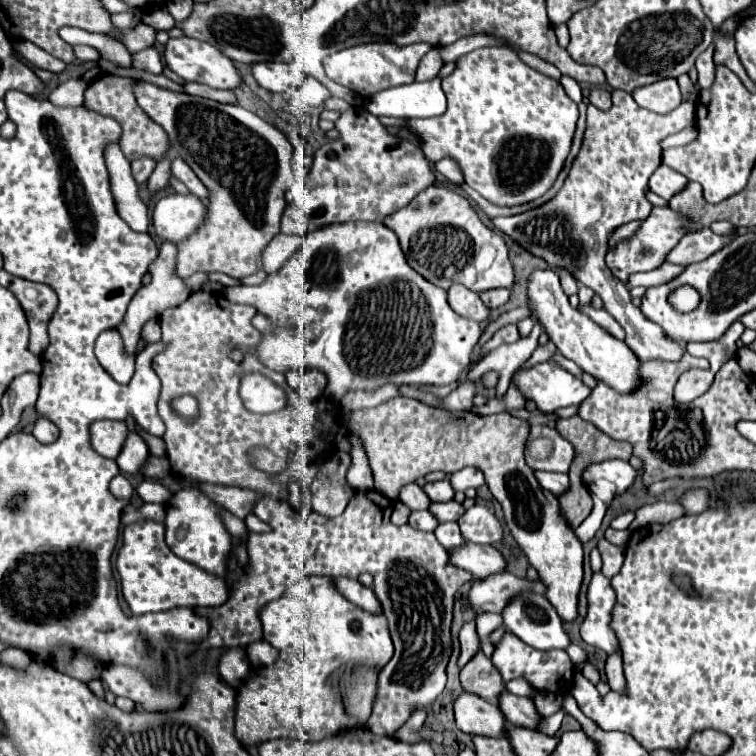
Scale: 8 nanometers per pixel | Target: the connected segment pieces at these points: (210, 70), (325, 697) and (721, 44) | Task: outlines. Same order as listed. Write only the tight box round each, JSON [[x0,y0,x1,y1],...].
[[163,37,243,91],[235,577,393,745],[715,33,753,83]]

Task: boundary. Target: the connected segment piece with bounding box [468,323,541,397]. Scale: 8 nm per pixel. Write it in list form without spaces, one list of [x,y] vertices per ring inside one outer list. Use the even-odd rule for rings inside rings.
[[[535,323],[531,335],[527,339],[519,339],[511,345],[501,345],[493,351],[489,351],[474,369],[468,374],[468,379],[473,382],[478,382],[480,377],[487,373],[487,371],[497,371],[501,375],[501,381],[497,385],[496,397],[502,397],[511,381],[511,375],[531,357],[531,353],[537,347],[537,339],[541,335],[539,323]]]

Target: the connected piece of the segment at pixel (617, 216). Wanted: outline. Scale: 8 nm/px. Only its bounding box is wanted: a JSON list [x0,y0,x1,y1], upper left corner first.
[491,89,695,363]

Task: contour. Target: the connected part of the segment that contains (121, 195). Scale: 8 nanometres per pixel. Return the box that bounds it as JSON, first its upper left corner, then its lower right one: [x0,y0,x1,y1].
[105,143,149,233]

